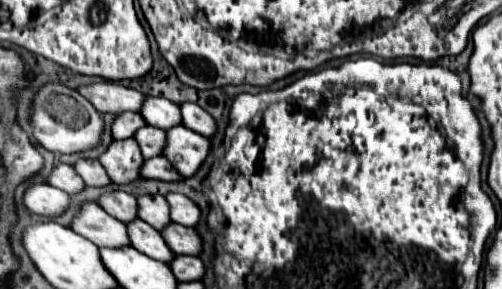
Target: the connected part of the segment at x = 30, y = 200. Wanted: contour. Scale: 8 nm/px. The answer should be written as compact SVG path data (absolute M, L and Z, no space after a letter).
M29 183L23 195L23 205L43 217L55 217L69 205L69 195L47 183Z

